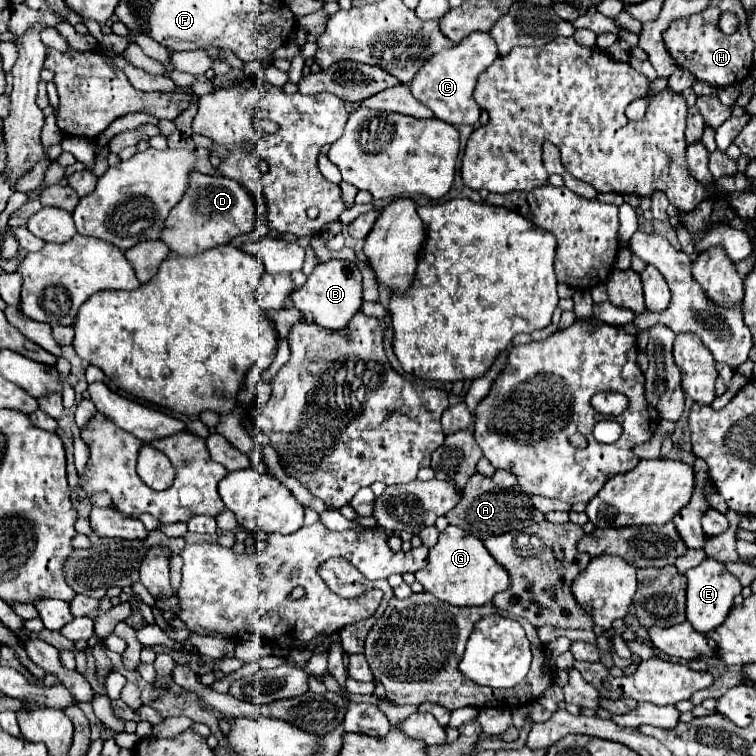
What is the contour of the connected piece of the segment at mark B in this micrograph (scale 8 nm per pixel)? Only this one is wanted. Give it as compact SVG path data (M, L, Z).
M331 259L327 263L319 263L313 273L307 277L305 285L289 295L291 305L297 307L307 321L317 323L319 327L339 331L347 325L355 311L361 307L361 273L355 263Z

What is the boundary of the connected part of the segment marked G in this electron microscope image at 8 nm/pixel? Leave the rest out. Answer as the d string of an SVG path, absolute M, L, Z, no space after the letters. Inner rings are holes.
M449 525L439 535L437 545L429 551L427 567L419 569L415 577L425 587L427 593L457 607L463 607L463 605L475 607L475 605L491 603L493 597L501 591L507 591L511 583L509 573L503 571L501 565L489 555L483 541L454 525Z

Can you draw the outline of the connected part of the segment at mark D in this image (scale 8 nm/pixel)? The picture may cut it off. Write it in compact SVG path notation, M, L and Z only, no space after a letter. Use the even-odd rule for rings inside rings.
M191 173L189 189L185 191L179 205L171 209L161 233L161 241L165 241L177 255L203 253L211 247L229 243L241 233L253 231L257 217L265 215L265 207L267 203L263 199L251 197L251 193L247 193L247 189L243 189L243 185L237 185L233 179L221 177L219 173Z

